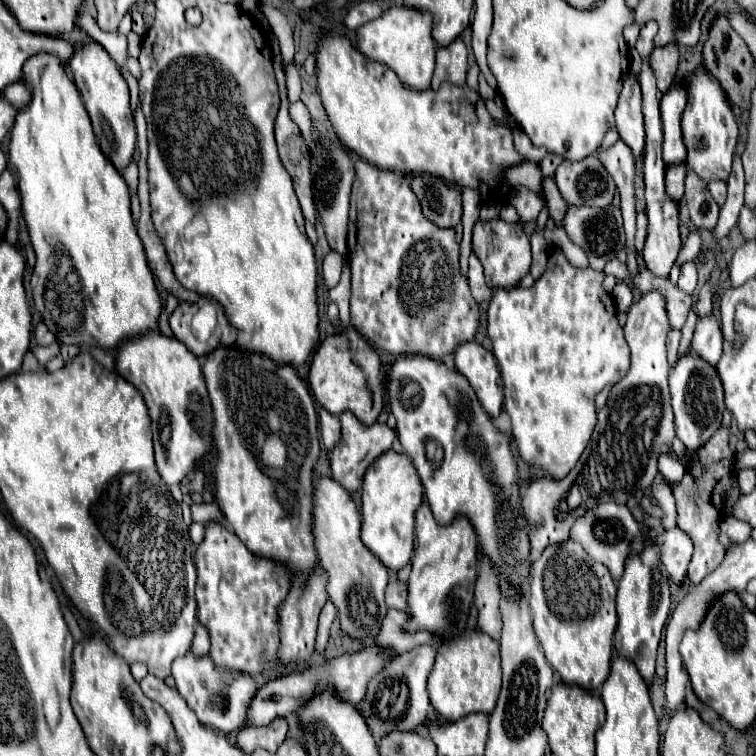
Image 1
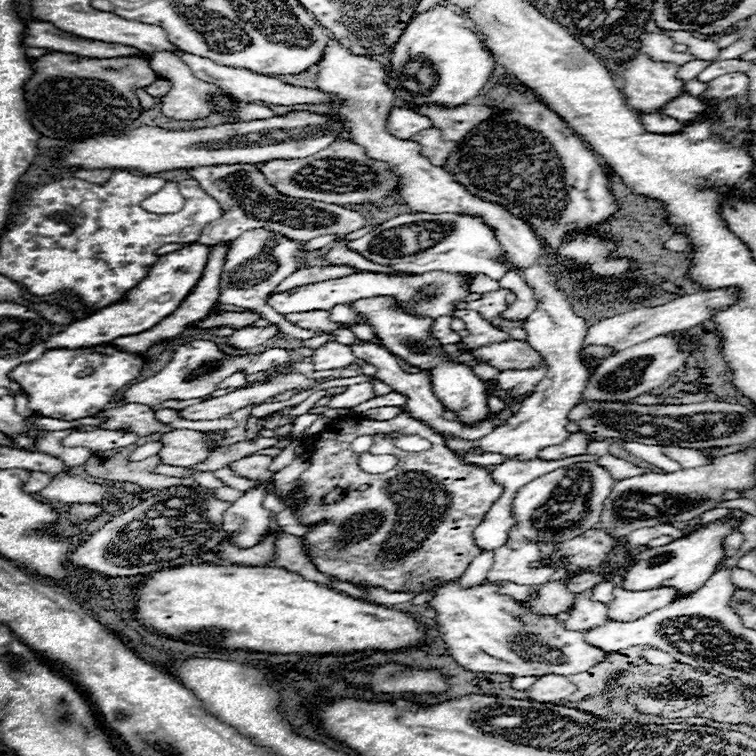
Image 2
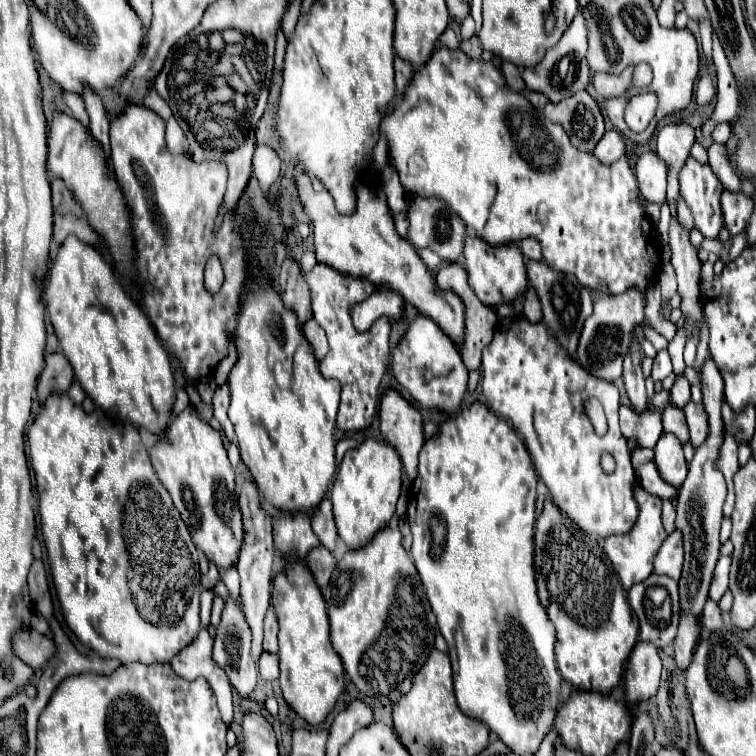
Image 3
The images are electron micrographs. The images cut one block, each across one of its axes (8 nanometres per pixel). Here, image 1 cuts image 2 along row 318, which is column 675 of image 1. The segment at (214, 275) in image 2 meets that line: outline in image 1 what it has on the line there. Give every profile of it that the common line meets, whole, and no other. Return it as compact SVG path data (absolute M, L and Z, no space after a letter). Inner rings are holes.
M672 164L666 168L666 188L672 200L680 200L684 196L684 176L686 176L686 164Z

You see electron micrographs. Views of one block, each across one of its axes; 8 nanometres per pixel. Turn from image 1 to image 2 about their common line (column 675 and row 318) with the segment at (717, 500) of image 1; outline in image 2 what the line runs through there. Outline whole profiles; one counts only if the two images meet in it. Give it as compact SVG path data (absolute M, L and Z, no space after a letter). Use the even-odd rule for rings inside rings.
M496 290L496 292L488 292L488 294L484 294L484 298L482 300L476 300L476 302L470 302L468 304L468 308L470 310L474 310L474 312L478 312L484 320L488 320L490 324L494 324L496 328L512 328L512 326L522 326L520 322L502 322L502 320L498 320L498 314L502 312L502 310L506 310L508 306L506 306L506 294L508 294L510 290Z

